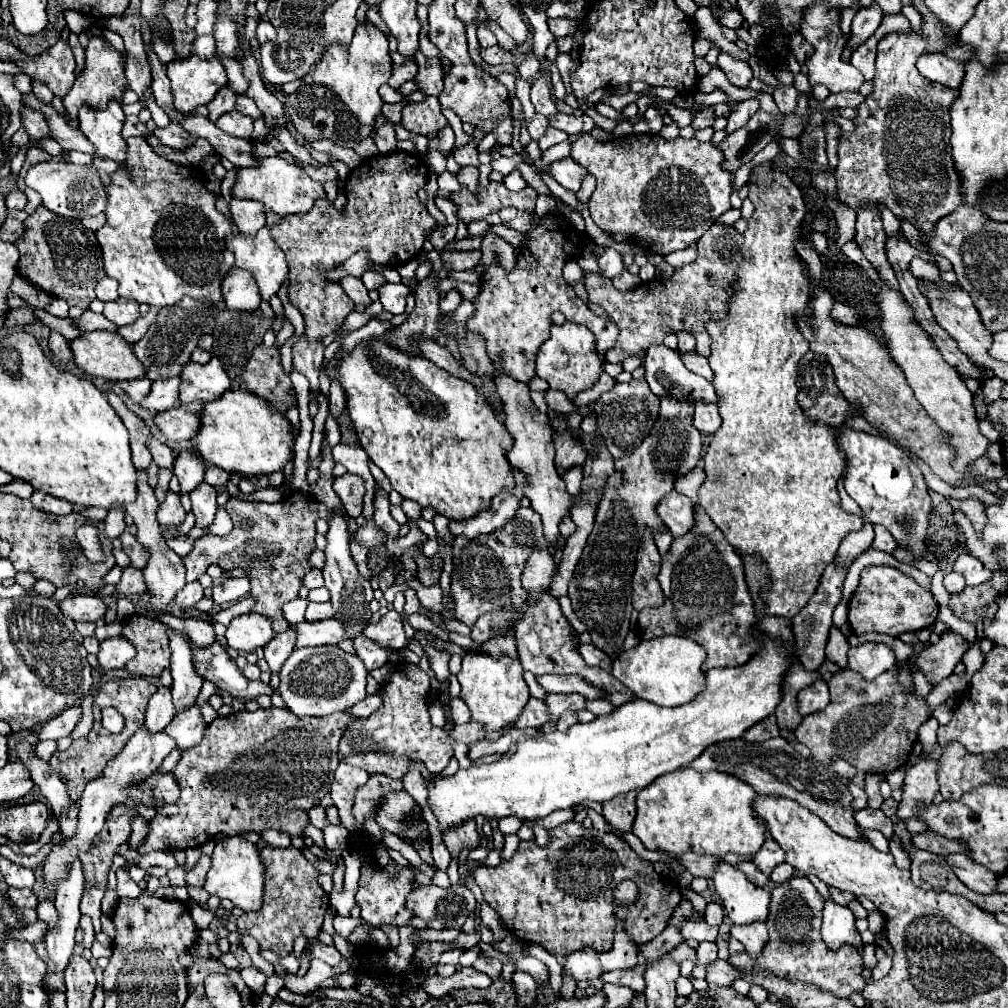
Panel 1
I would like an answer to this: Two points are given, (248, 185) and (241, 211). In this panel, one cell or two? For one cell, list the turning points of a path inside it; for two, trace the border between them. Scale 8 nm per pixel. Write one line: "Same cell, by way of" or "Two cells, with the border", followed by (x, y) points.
Two cells, with the border (233, 195), (238, 198), (259, 200), (260, 202), (263, 202), (266, 211)

